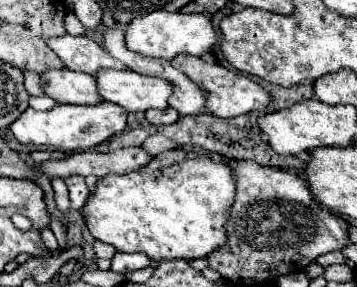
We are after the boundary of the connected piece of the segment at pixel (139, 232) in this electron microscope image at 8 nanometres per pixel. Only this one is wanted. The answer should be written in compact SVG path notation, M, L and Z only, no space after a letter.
M182 148L168 150L154 156L146 166L138 170L132 170L128 174L108 174L100 178L96 192L84 206L86 226L96 240L112 244L118 252L144 252L156 262L166 258L206 258L208 254L192 252L214 252L218 246L226 246L226 218L230 218L234 196L236 178L226 158L216 158L208 152L186 152Z

